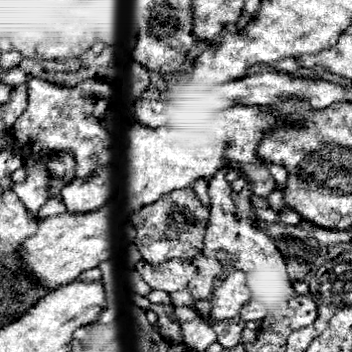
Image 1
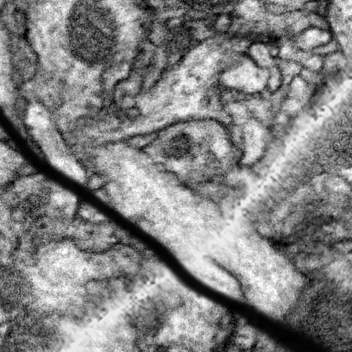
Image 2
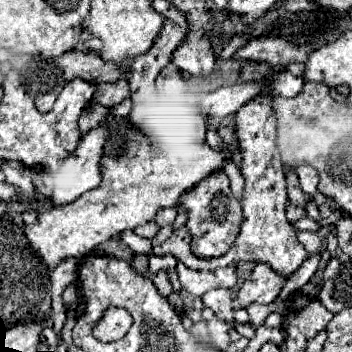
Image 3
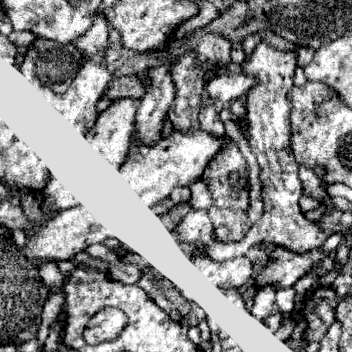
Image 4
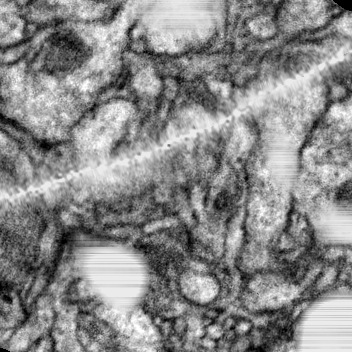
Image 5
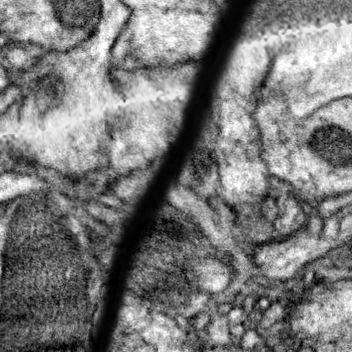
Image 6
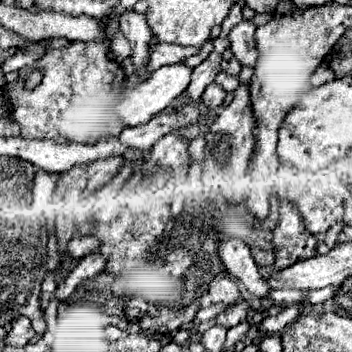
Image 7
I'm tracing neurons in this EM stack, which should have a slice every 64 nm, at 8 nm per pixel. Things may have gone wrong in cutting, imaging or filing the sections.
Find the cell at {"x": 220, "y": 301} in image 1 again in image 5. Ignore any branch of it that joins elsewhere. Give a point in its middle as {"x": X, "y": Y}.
{"x": 260, "y": 295}

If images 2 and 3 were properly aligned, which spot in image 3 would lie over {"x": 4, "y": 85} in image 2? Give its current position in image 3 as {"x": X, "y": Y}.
{"x": 331, "y": 66}

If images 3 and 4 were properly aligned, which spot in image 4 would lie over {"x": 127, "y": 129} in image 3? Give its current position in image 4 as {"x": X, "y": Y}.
{"x": 141, "y": 116}

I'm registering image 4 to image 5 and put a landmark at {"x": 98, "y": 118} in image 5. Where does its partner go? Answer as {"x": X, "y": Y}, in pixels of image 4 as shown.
{"x": 108, "y": 122}

